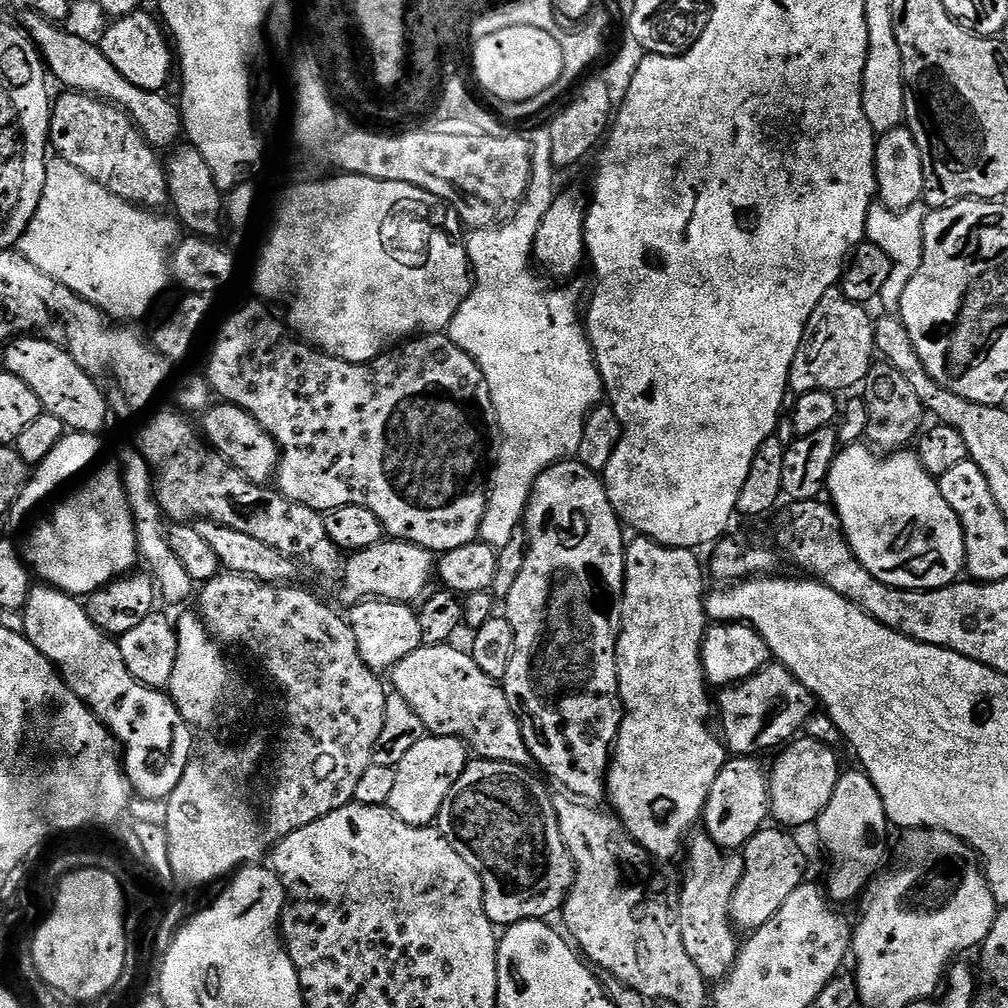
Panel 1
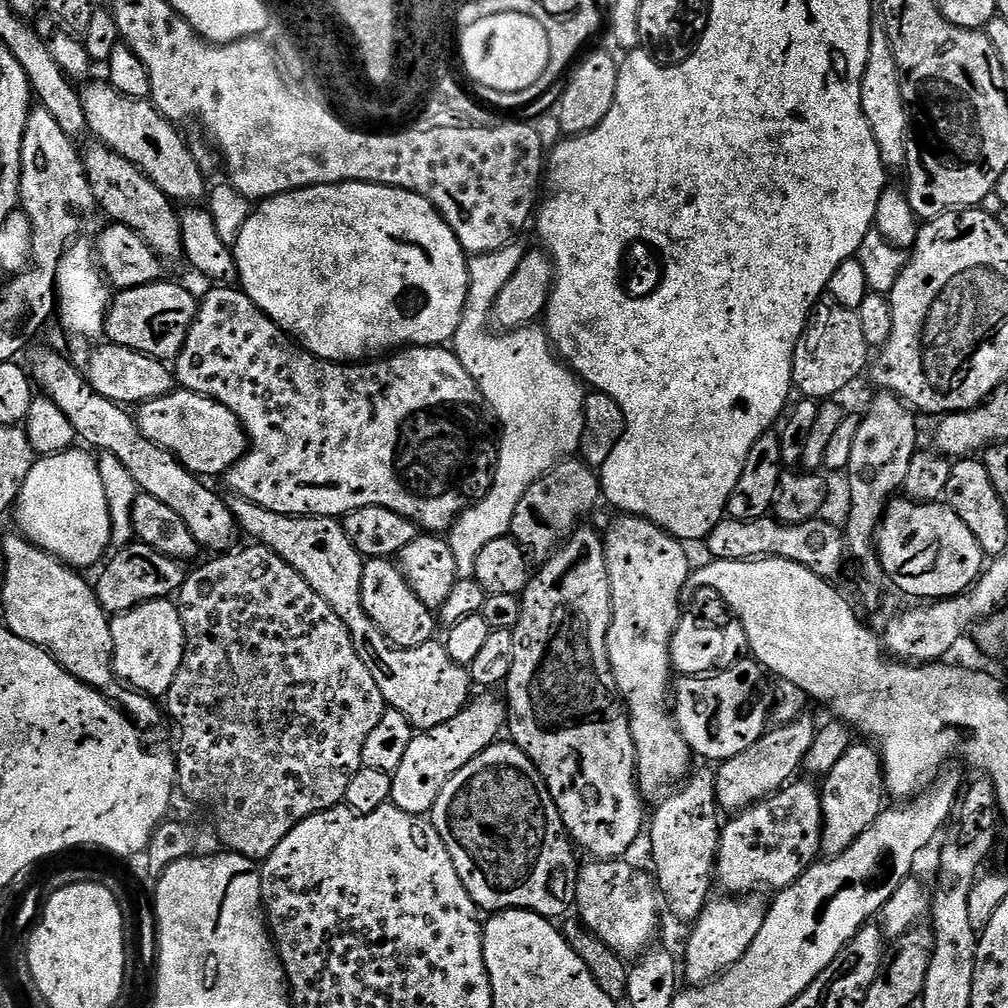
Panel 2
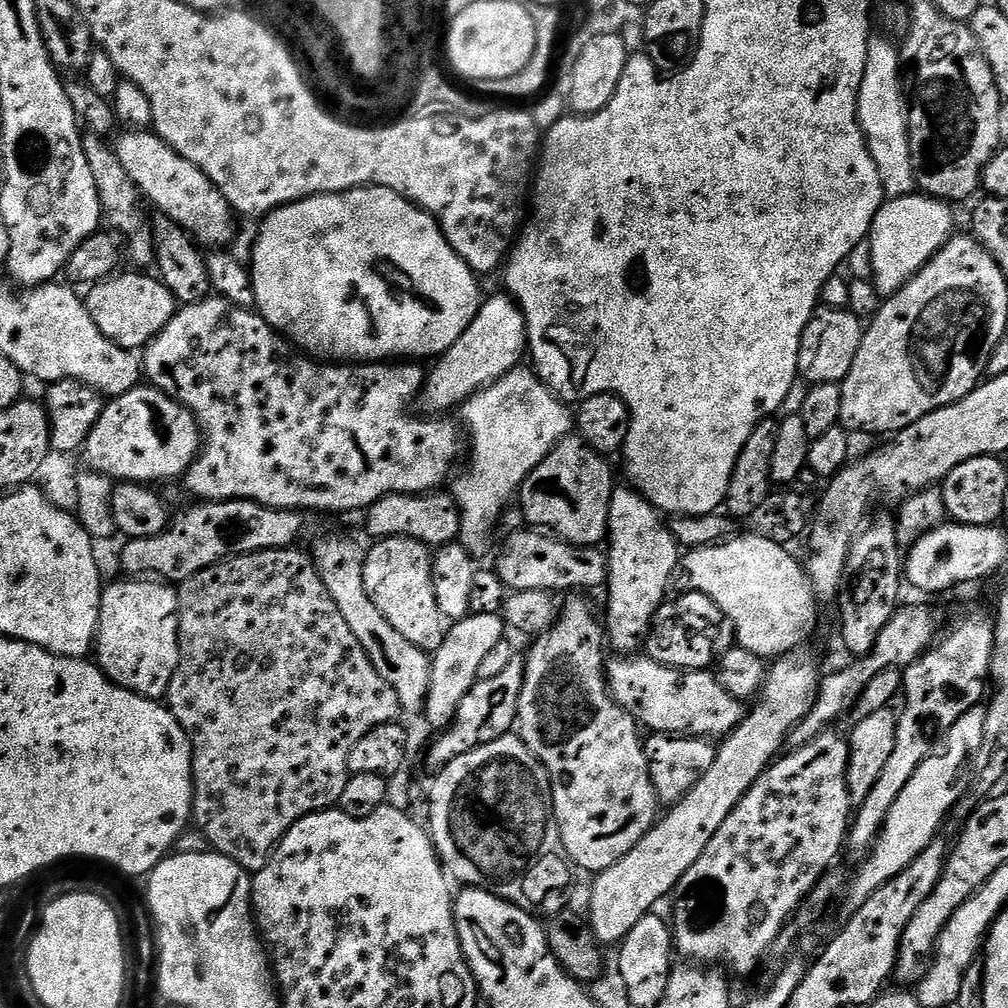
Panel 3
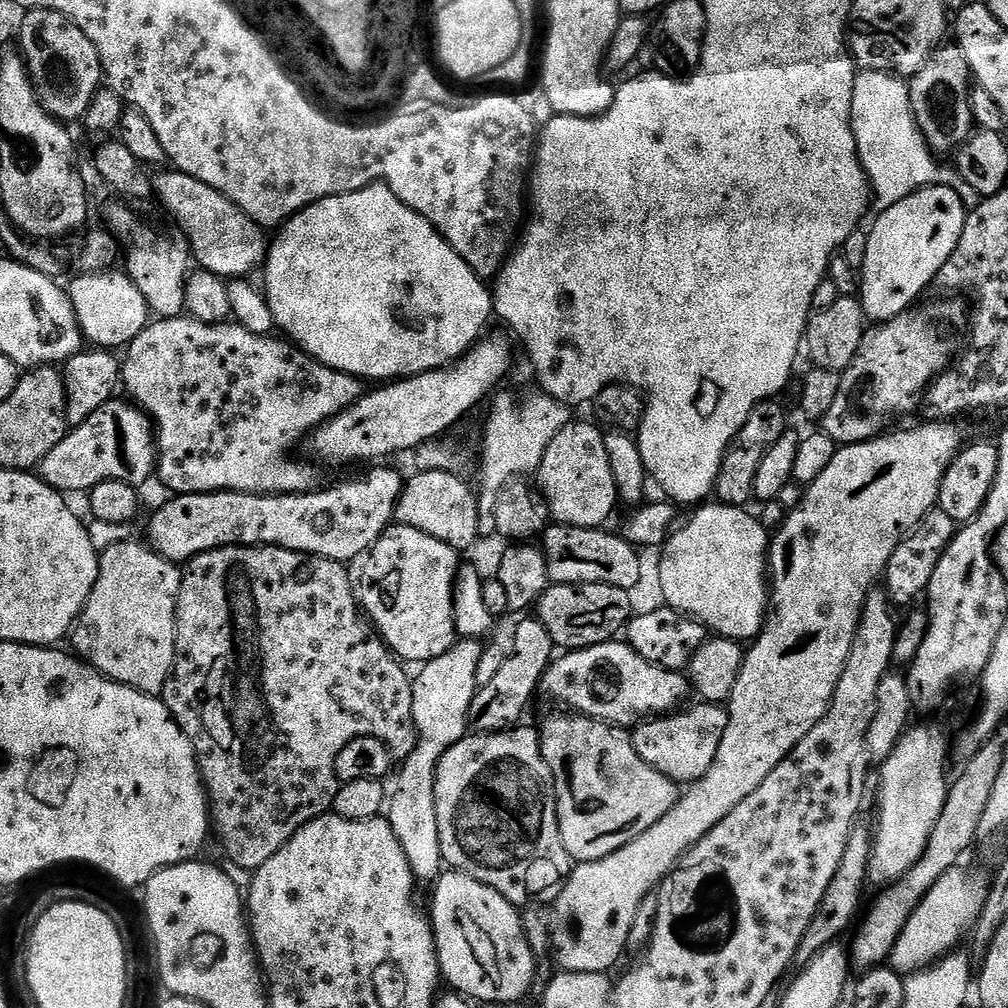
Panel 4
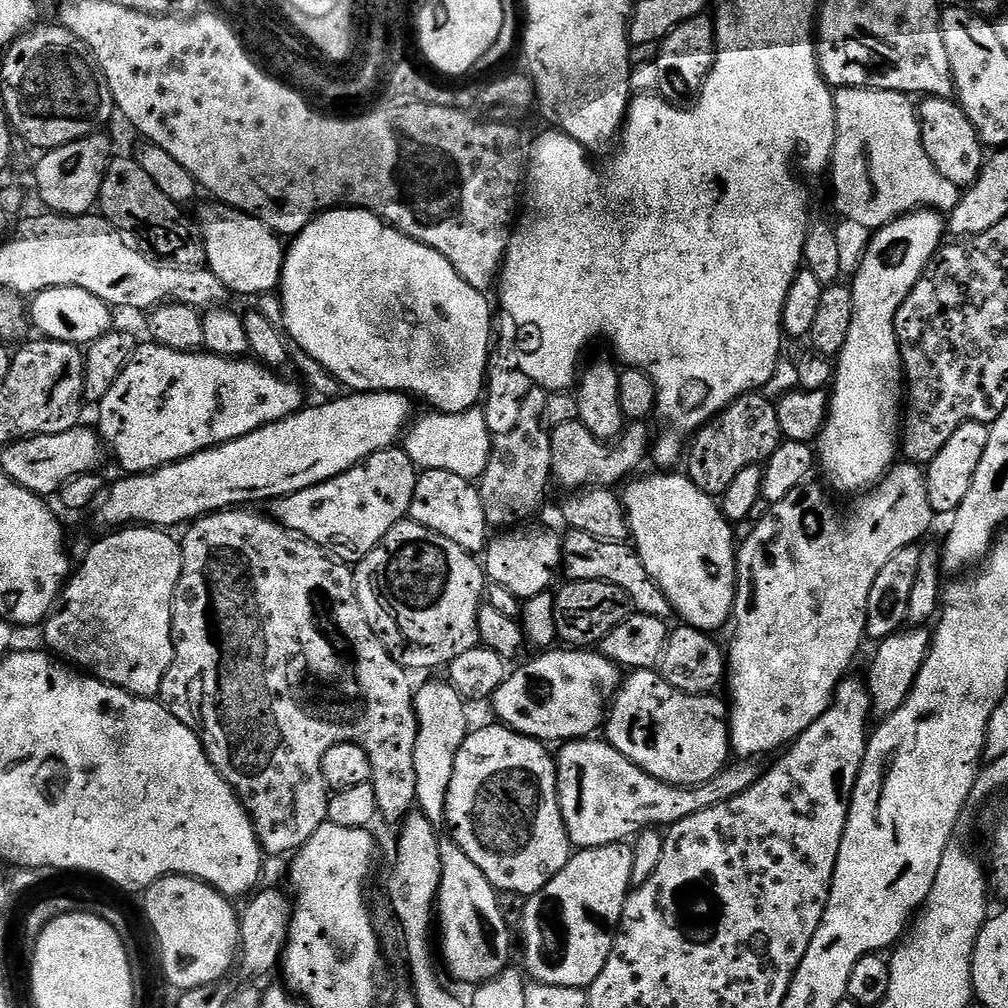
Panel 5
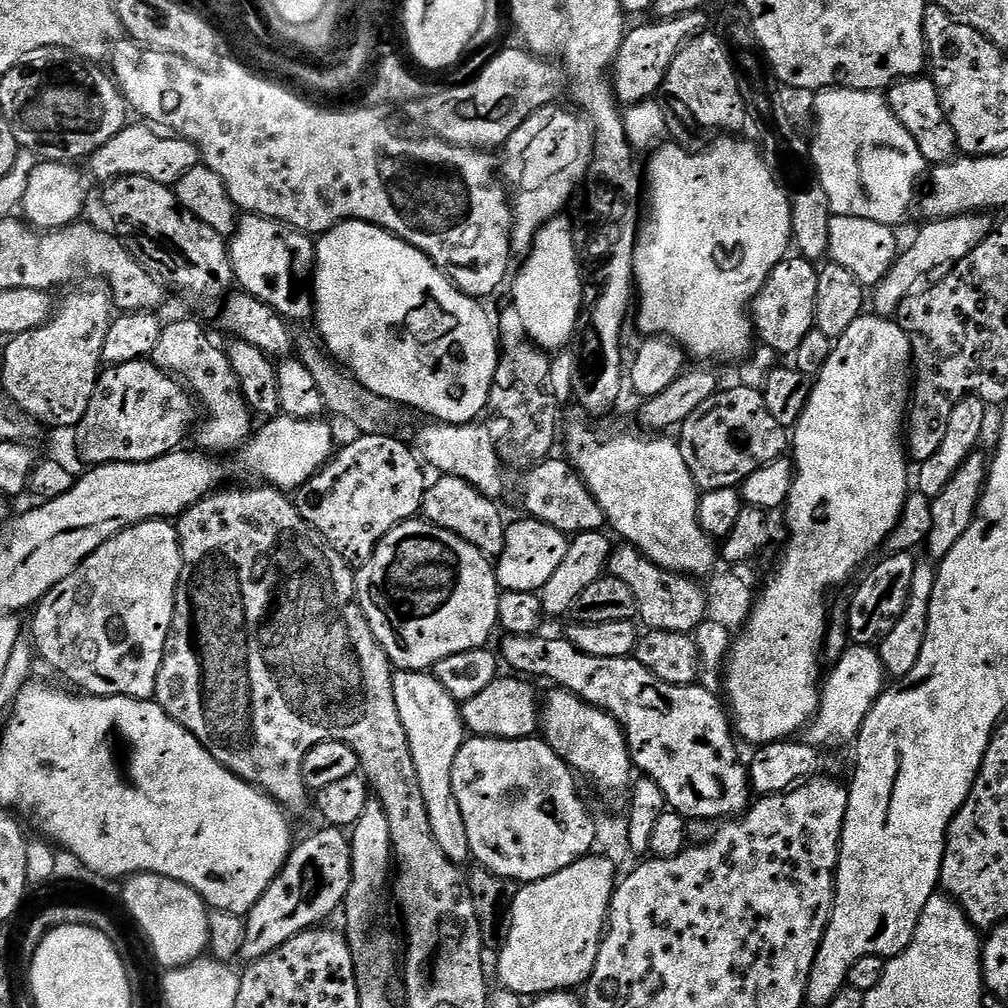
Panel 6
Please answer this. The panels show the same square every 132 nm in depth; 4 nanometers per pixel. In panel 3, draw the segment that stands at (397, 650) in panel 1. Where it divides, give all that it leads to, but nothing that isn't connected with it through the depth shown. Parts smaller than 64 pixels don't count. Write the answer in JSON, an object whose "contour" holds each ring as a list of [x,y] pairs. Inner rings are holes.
{"contour":[[[395,536],[385,540],[377,540],[367,549],[364,557],[364,581],[366,594],[370,594],[370,602],[378,606],[378,610],[410,642],[429,654],[438,650],[444,641],[446,621],[438,610],[438,602],[434,598],[434,582],[432,581],[432,557],[429,545],[418,542],[414,538]]]}

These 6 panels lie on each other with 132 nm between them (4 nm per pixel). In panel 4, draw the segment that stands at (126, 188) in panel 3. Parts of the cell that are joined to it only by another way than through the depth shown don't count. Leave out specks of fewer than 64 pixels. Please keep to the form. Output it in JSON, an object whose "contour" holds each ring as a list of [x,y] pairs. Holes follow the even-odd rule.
{"contour":[[[116,202],[120,204],[112,204],[104,212],[104,220],[108,223],[107,231],[110,233],[111,239],[117,245],[124,247],[124,264],[123,271],[128,273],[128,276],[138,286],[138,290],[142,294],[142,298],[146,298],[146,306],[149,313],[156,318],[171,318],[181,315],[184,312],[184,282],[188,279],[190,271],[190,256],[187,251],[184,252],[171,240],[168,236],[163,236],[160,232],[155,232],[150,225],[144,220],[139,220],[130,209],[127,208],[127,203]]]}

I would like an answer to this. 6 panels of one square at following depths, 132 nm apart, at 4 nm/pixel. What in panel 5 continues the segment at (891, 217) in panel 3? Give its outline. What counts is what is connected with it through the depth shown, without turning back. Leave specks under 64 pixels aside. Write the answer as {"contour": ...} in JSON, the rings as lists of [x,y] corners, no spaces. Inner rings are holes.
{"contour":[[[939,211],[908,212],[871,233],[860,267],[851,277],[854,318],[846,346],[834,364],[826,419],[814,444],[819,471],[824,471],[823,479],[833,489],[867,493],[897,463],[906,377],[896,337],[896,315],[945,240],[946,220]]]}

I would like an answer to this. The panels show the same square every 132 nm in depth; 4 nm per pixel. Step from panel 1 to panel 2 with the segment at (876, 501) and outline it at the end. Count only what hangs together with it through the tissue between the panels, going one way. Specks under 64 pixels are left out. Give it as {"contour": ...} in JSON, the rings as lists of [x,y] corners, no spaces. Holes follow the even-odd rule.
{"contour":[[[907,498],[893,499],[876,534],[876,551],[885,577],[889,576],[906,595],[928,602],[967,592],[980,579],[986,564],[984,552],[966,522],[944,502],[921,504]]]}

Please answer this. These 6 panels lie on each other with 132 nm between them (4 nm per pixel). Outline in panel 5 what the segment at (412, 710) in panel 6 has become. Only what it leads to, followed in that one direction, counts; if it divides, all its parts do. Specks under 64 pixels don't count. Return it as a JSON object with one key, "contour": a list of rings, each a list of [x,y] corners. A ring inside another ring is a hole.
{"contour":[[[440,680],[428,682],[421,689],[419,687],[413,699],[417,718],[414,752],[415,778],[418,780],[415,787],[416,804],[433,824],[445,821],[445,798],[448,796],[450,778],[453,777],[454,758],[470,731],[466,702],[452,684]],[[459,849],[441,851],[442,874],[438,897],[438,948],[444,951],[448,968],[460,980],[479,986],[509,967],[513,929],[499,909],[497,889]]]}

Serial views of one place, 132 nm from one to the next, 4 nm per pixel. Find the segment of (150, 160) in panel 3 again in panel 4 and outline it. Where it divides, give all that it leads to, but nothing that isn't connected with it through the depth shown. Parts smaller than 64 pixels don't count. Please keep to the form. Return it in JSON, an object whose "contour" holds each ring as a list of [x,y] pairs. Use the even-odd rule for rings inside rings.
{"contour":[[[167,171],[156,180],[156,196],[160,199],[161,206],[172,215],[173,222],[184,231],[185,238],[192,243],[190,252],[195,263],[197,260],[200,263],[197,265],[203,271],[213,272],[215,276],[221,278],[244,278],[249,275],[247,272],[252,272],[255,268],[257,271],[258,266],[263,265],[268,255],[270,240],[267,235],[264,237],[265,229],[255,220],[251,220],[237,204],[231,204],[218,190],[206,186],[206,182],[184,172]]]}

